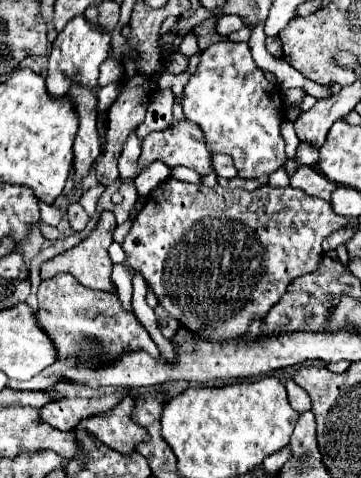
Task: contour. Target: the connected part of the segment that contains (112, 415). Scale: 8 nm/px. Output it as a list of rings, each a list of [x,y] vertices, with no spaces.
[[[125,396],[113,410],[95,414],[91,418],[81,420],[75,428],[87,430],[113,450],[121,454],[129,454],[135,450],[135,444],[147,440],[147,430],[131,422],[131,410],[133,410],[133,398]]]

